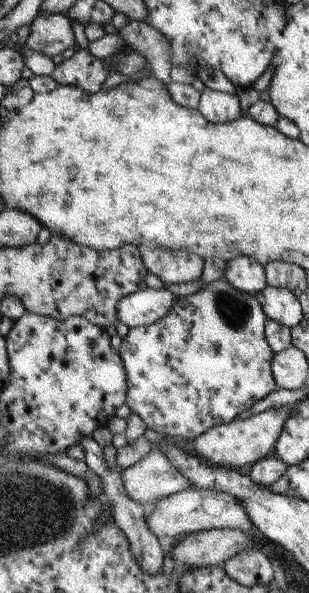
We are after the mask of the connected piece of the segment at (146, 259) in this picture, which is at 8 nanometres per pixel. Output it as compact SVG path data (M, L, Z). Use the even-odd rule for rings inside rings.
M138 250L142 264L163 284L184 284L201 279L203 259L180 250Z

